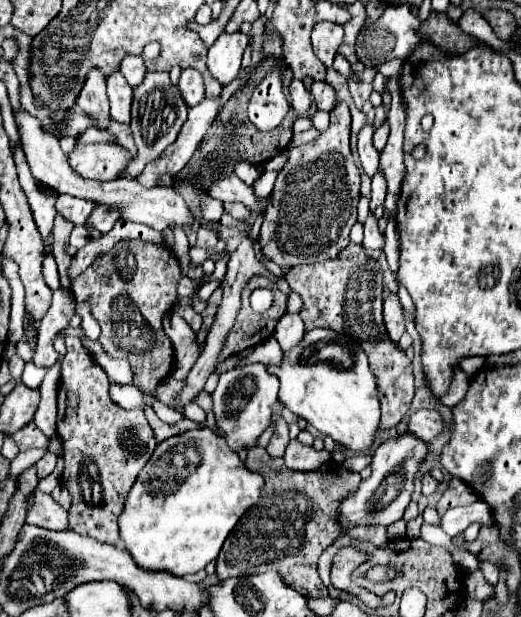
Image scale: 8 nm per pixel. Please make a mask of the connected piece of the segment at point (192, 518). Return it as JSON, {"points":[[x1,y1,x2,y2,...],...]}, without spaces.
{"points":[[196,428,166,438,156,446,156,452,138,474,138,480,126,498,124,514,118,520,122,544,142,568,170,570,176,576,196,574,198,570,204,570,206,564,216,560,226,536,242,514,258,502,262,488,264,476,248,470,226,440,210,428]]}

